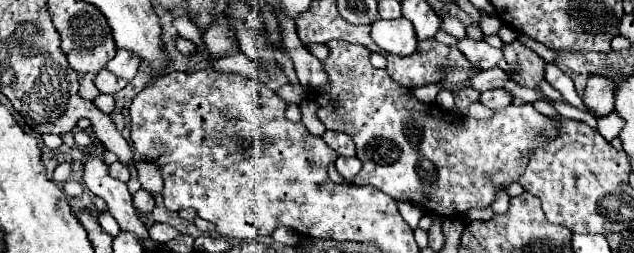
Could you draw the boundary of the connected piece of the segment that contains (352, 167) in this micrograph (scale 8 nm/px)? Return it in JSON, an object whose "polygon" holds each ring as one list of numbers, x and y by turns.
{"polygon":[[339,156,337,162,335,162,335,166,337,166,337,172,343,178,347,178,347,180,353,180,357,176,357,172,361,170,359,158,343,158,343,156]]}

